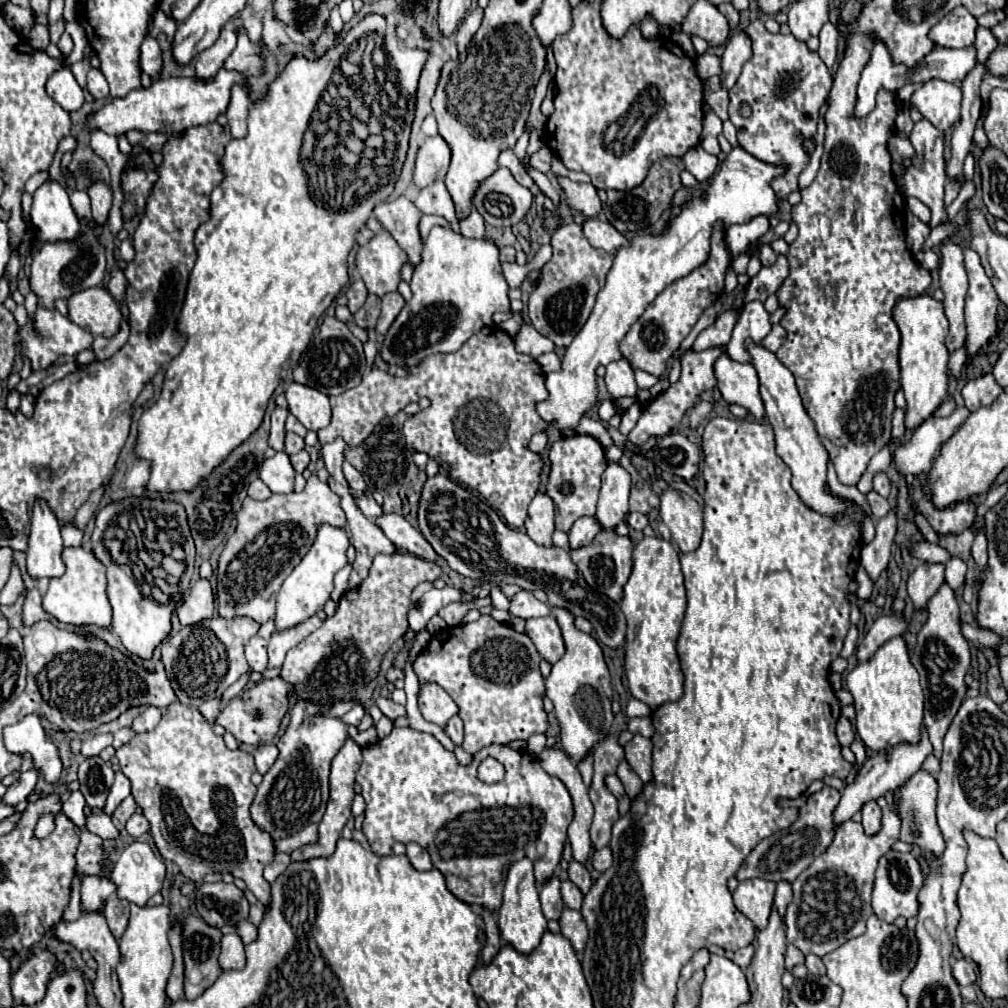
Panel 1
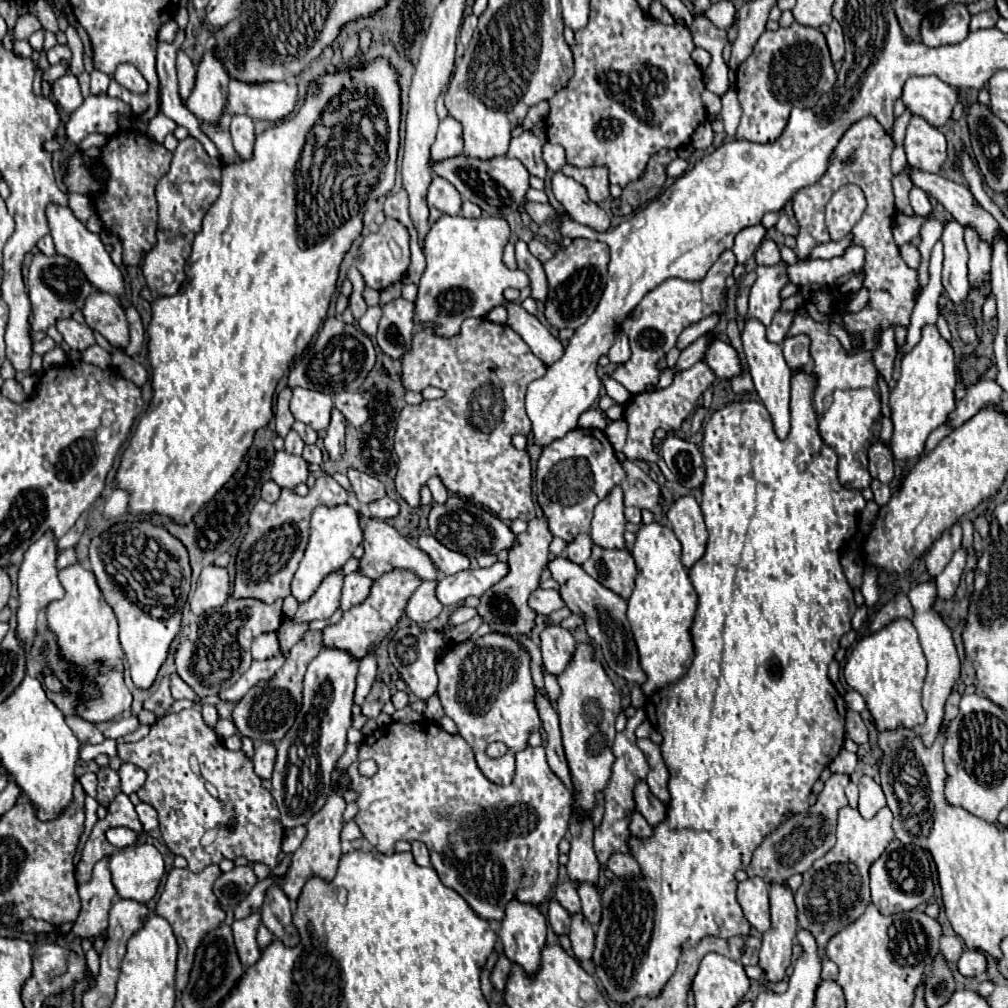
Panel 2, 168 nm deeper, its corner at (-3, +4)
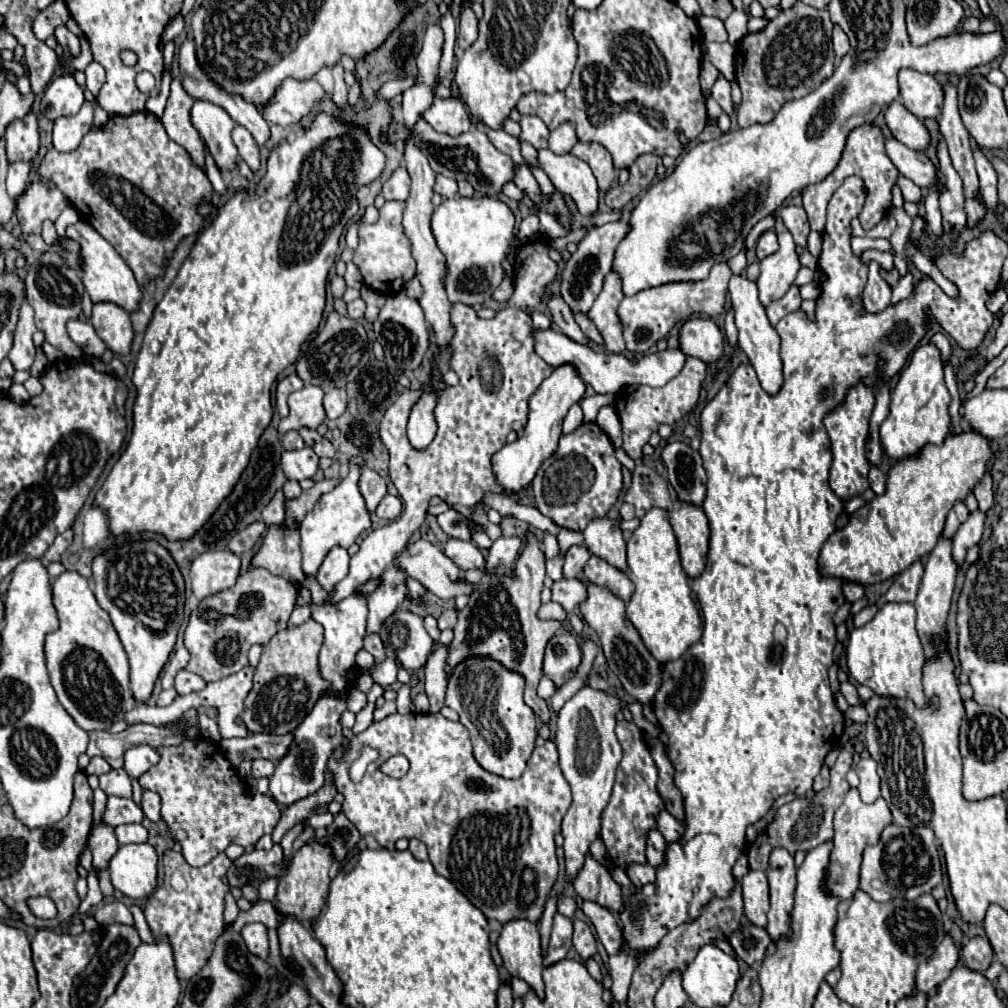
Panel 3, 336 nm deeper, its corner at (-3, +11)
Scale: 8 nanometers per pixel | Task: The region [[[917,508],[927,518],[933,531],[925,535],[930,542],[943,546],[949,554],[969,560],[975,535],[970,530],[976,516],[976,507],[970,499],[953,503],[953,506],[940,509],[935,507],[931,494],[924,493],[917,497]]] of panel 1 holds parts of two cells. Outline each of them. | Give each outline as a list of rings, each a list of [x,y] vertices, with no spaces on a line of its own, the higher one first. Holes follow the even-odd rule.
[[[930,493],[919,495],[917,501],[918,510],[927,518],[929,525],[939,537],[960,535],[974,523],[976,507],[970,499],[953,503],[953,506],[944,509],[935,507]]]
[[[966,529],[960,535],[947,535],[946,537],[939,537],[933,531],[929,531],[931,535],[925,535],[930,542],[938,544],[938,546],[943,546],[949,554],[960,558],[961,560],[969,560],[971,557],[971,548],[973,545],[973,540],[975,540],[975,535],[970,529]]]

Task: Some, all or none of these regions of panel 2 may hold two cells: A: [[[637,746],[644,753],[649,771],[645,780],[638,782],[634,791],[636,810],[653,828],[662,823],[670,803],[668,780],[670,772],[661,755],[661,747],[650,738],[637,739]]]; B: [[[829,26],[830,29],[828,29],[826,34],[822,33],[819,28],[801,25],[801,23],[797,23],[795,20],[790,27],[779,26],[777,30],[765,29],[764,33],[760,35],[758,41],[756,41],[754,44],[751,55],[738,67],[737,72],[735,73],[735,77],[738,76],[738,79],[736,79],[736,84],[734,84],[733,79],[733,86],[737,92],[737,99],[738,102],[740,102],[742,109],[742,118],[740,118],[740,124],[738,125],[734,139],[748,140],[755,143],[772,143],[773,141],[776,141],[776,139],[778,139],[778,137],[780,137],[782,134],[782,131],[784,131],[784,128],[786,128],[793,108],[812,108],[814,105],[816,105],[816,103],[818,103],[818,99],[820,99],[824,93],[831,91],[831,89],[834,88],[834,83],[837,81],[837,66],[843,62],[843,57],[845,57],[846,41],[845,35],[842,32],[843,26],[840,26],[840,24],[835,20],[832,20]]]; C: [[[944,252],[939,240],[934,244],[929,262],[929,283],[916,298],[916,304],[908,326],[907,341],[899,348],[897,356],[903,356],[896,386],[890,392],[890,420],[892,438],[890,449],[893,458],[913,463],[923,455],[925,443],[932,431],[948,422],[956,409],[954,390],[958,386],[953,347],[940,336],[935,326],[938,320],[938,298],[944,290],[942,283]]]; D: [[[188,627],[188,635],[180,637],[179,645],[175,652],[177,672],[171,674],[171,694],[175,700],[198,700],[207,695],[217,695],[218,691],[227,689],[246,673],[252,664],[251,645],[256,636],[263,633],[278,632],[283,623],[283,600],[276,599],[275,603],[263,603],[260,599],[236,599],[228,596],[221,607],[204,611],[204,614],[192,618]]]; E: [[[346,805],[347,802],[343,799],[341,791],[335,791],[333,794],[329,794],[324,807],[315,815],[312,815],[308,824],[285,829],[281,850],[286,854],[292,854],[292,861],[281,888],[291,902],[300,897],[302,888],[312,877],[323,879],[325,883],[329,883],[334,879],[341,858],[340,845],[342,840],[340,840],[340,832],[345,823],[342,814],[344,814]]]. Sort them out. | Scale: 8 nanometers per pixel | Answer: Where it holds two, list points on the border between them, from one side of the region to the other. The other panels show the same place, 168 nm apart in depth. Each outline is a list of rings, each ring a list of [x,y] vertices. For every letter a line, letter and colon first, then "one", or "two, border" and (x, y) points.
A: two, border (645, 780), (649, 790), (666, 806)
B: two, border (825, 34), (830, 60), (836, 66)
C: two, border (934, 325), (926, 324), (921, 329), (919, 341), (903, 356)
D: two, border (177, 672), (197, 694), (198, 698)
E: two, border (306, 826), (306, 834), (292, 854)

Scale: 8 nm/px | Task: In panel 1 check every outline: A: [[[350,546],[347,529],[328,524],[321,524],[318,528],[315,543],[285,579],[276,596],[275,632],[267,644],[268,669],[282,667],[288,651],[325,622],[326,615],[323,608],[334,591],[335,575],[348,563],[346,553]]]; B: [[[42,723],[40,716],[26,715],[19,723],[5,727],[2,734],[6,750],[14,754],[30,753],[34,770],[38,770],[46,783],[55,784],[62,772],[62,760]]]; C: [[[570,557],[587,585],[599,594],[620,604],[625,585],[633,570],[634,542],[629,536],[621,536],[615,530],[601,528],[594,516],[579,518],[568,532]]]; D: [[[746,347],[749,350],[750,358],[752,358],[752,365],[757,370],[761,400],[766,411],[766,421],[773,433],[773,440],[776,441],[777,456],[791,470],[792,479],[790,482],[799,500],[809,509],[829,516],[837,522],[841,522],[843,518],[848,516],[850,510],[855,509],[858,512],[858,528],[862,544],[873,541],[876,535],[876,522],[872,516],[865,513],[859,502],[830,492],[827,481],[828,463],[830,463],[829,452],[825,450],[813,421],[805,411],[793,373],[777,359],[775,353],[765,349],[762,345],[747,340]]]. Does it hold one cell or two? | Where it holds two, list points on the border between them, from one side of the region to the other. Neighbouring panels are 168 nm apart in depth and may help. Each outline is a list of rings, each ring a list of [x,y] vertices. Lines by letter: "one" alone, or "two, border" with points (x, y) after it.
A: two, border (322, 610), (319, 610), (313, 616), (292, 628), (275, 632)
B: one
C: two, border (601, 528), (587, 544), (569, 549)
D: one

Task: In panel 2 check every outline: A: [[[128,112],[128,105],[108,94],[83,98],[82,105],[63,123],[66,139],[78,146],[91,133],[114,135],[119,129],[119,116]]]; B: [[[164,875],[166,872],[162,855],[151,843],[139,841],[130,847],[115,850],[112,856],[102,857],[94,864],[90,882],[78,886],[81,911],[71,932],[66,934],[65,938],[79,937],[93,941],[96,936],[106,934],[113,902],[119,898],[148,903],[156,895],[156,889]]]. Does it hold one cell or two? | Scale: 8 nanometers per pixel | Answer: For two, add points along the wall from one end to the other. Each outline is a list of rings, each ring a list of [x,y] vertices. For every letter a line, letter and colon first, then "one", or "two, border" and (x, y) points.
A: one
B: two, border (110, 856), (108, 859), (108, 870), (117, 897)

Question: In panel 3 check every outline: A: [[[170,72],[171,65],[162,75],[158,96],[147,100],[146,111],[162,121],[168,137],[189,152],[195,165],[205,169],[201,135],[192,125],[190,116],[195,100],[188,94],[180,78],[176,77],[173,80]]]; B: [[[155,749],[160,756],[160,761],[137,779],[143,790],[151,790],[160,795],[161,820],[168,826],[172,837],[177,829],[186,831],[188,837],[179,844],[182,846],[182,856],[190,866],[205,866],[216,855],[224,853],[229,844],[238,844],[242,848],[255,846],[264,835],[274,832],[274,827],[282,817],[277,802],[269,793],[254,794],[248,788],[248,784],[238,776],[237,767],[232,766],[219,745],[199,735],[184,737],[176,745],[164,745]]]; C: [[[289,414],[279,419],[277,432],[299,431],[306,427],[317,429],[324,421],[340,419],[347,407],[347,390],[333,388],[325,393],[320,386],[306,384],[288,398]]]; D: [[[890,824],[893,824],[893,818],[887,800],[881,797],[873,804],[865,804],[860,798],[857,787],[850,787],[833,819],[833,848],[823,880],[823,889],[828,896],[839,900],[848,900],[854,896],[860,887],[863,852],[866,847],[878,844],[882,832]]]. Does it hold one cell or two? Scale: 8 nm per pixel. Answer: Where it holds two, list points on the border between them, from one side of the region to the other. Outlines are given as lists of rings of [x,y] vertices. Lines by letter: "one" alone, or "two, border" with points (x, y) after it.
A: two, border (172, 79), (169, 95), (166, 99), (163, 113), (159, 118)
B: one
C: two, border (325, 393), (322, 405), (327, 420)
D: one

